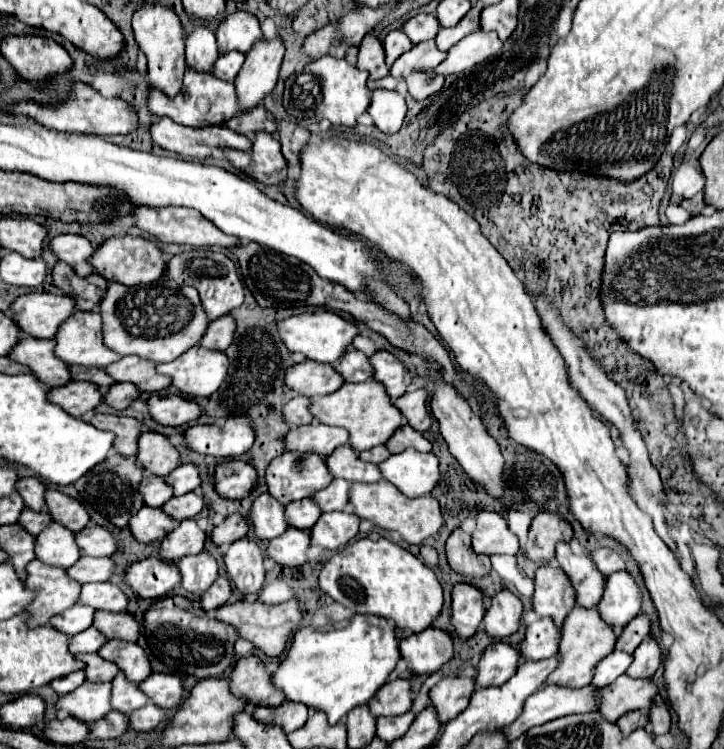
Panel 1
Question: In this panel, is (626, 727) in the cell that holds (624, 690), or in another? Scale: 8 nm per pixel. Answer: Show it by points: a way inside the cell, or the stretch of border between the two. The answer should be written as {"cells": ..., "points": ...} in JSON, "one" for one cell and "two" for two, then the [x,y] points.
{"cells":"two","points":[[615,723],[623,715],[626,715],[631,711],[642,711],[647,713]]}

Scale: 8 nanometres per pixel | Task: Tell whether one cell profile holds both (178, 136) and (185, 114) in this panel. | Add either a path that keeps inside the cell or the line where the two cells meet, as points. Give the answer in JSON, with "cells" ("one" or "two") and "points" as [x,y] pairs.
{"cells":"two","points":[[155,118],[169,118],[172,119],[175,123],[180,123],[182,126],[192,127],[195,129],[208,126],[226,126]]}

